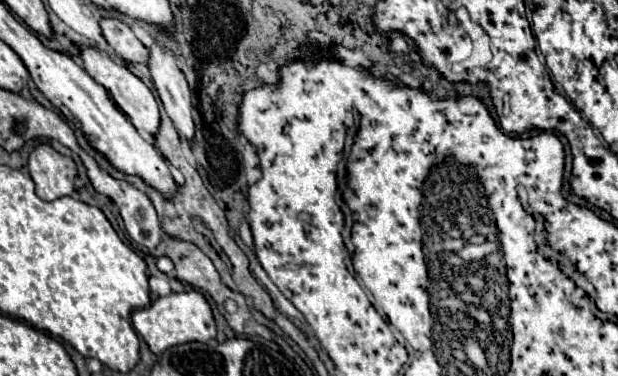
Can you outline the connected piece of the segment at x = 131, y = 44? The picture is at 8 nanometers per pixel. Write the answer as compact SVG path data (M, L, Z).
M103 17L99 19L101 31L105 41L111 45L111 49L125 61L137 61L147 65L147 49L145 45L135 37L129 25L115 17Z

